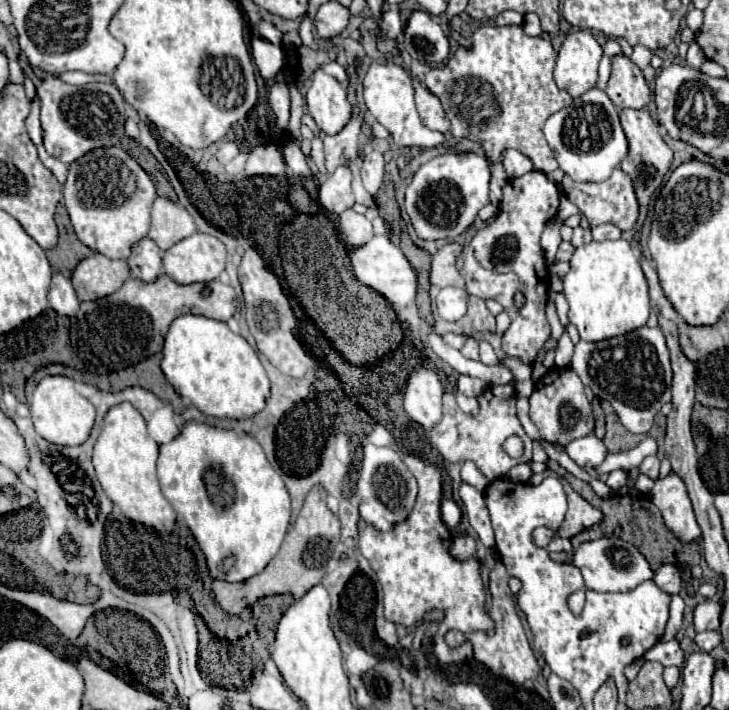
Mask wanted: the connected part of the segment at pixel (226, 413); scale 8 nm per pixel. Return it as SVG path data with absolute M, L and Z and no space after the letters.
M180 315L164 337L162 371L170 385L206 415L246 419L264 409L270 393L266 371L250 343L228 329L224 321L204 315Z

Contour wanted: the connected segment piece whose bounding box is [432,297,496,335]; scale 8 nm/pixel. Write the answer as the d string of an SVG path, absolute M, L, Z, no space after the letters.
M470 297L466 317L458 319L458 321L454 321L454 323L448 323L448 321L440 319L434 305L432 305L432 309L434 309L434 319L436 319L434 329L436 329L440 335L444 335L444 333L448 333L448 331L452 331L452 333L462 333L462 335L472 335L474 331L494 331L494 329L496 329L496 319L494 319L494 315L488 311L488 307L484 305L484 299L480 299L480 297Z

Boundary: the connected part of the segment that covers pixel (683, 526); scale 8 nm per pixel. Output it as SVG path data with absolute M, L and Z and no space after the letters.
M674 471L656 481L654 489L650 491L650 497L652 503L660 509L666 525L682 541L696 541L700 537L700 527L694 517L686 483Z

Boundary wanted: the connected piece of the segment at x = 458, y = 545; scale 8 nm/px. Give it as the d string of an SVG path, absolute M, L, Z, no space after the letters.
M460 535L454 537L452 547L450 547L450 555L458 561L468 561L476 557L476 539L470 535Z

